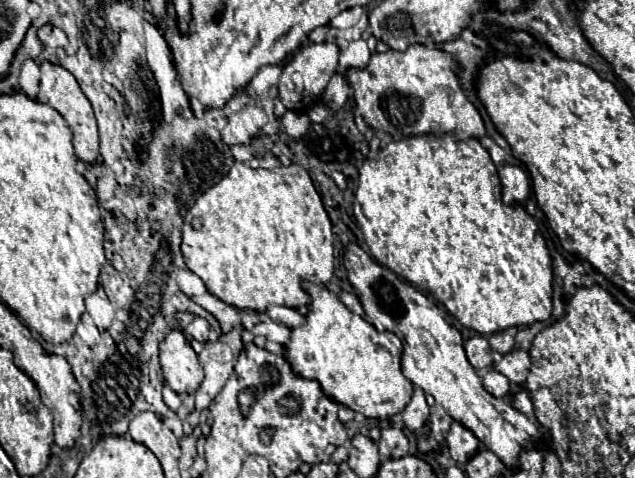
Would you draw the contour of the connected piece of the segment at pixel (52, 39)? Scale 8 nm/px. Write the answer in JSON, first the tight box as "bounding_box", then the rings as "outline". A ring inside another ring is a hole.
{"bounding_box":[38,24,68,50],"outline":[[[46,24],[46,26],[42,26],[42,28],[38,30],[38,40],[40,40],[46,48],[50,48],[50,50],[68,48],[68,38],[66,38],[66,34],[64,34],[60,28],[52,26],[52,24]]]}

